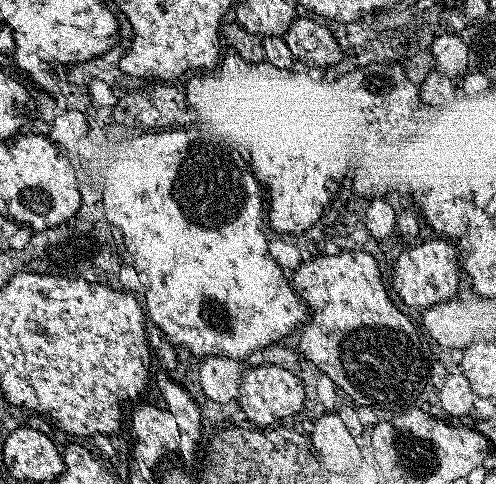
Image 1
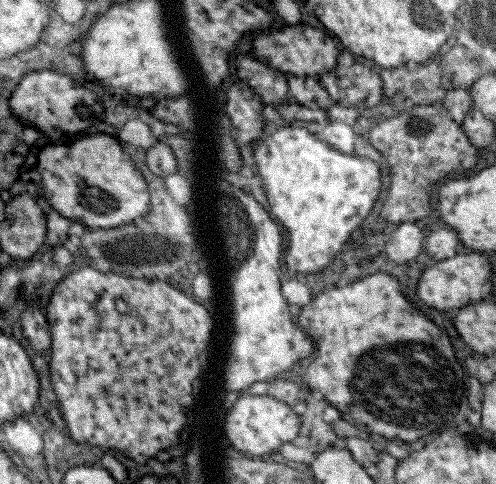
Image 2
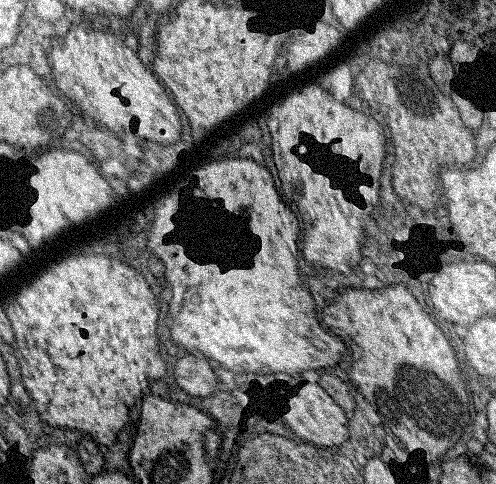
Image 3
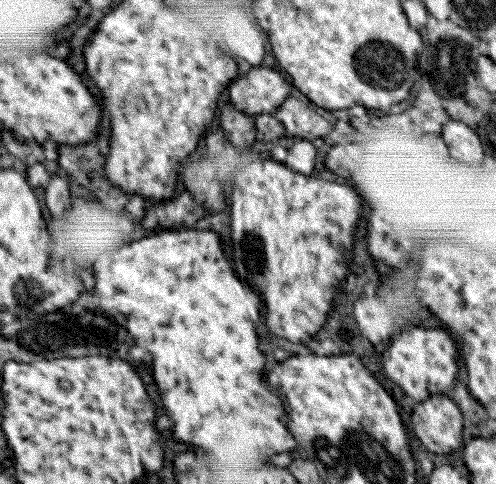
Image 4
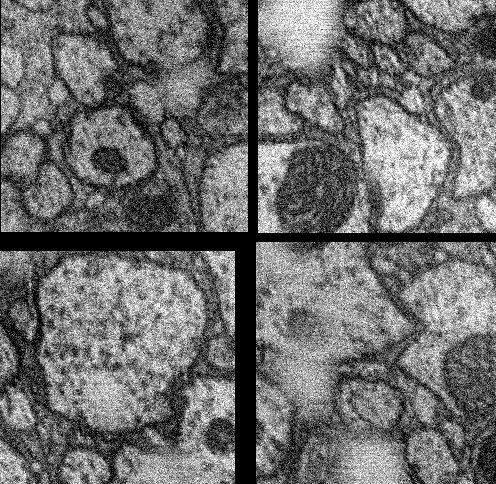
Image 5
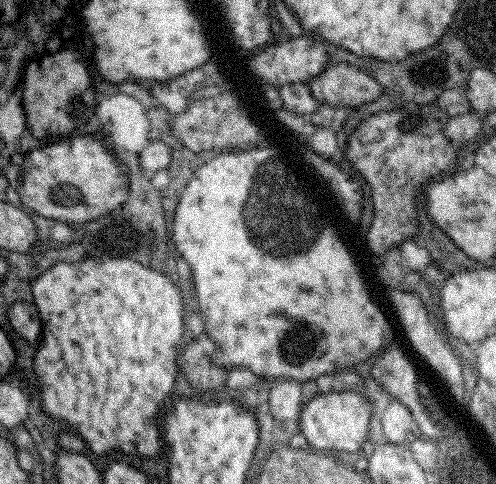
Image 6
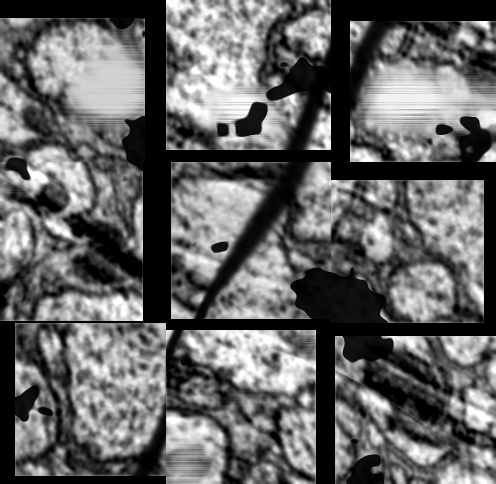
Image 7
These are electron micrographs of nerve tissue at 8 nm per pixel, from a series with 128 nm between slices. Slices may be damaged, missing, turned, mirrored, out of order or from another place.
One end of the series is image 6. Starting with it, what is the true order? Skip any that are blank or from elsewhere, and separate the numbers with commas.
6, 5, 1, 2, 7, 3, 4

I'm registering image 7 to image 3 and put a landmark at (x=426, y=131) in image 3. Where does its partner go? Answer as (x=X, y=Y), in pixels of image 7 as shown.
(x=418, y=140)

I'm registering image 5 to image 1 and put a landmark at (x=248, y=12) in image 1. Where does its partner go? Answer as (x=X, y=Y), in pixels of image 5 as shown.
(x=354, y=17)

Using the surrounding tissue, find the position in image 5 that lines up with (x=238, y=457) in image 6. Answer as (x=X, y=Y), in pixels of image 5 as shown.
(x=280, y=420)

